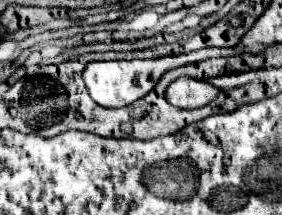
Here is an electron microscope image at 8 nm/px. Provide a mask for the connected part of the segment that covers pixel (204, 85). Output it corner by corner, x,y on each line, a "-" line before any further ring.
179,78
167,88
167,100
177,108
201,108
209,104
219,94
219,88
215,88
209,82
193,80
193,78

